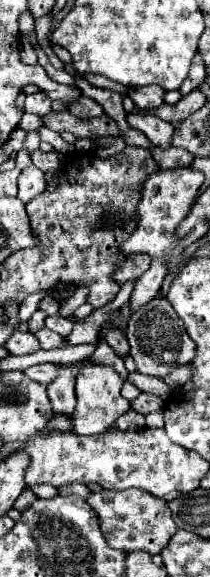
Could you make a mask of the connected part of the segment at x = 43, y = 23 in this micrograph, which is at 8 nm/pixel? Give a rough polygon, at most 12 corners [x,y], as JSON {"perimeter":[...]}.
{"perimeter":[[43,16],[35,20],[37,40],[45,54],[49,56],[51,64],[59,68],[63,64],[49,40],[49,28],[51,28],[51,16]]}

